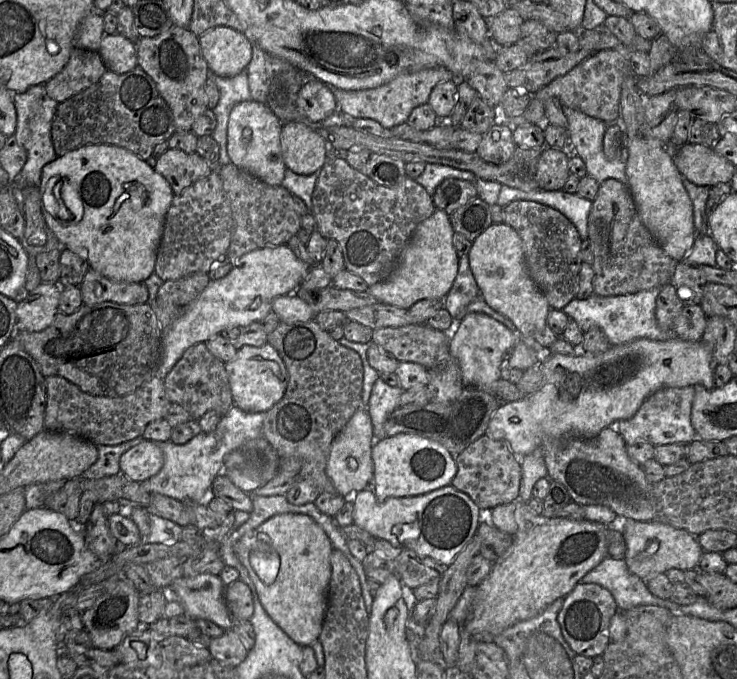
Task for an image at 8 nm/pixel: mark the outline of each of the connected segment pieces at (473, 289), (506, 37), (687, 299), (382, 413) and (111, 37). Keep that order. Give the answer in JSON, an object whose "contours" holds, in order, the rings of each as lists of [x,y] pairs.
{"contours":[[[[468,255],[459,257],[457,276],[443,299],[443,307],[455,318],[468,304],[480,296],[479,287],[471,271]]],[[[507,7],[497,16],[486,20],[490,37],[497,47],[508,46],[519,40],[524,20],[515,9]]],[[[680,261],[676,264],[669,283],[675,287],[678,297],[685,305],[701,305],[708,281],[700,268]]],[[[380,377],[375,381],[367,410],[373,425],[373,445],[387,437],[384,426],[389,415],[400,407],[400,397],[404,390],[391,387]]],[[[105,33],[98,52],[110,71],[126,73],[138,66],[137,44],[120,33]]]]}

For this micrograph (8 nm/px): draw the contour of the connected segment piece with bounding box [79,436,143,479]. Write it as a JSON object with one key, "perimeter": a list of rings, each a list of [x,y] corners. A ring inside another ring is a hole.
{"perimeter":[[[140,436],[118,445],[96,446],[98,451],[97,460],[79,477],[81,479],[99,479],[118,474],[120,472],[119,459],[122,454],[142,440],[143,438]]]}

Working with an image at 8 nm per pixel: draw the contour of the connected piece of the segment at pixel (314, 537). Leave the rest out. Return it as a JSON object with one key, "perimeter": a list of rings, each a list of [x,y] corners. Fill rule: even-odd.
{"perimeter":[[[297,513],[269,518],[234,545],[234,552],[247,569],[264,610],[302,647],[317,641],[322,630],[328,604],[332,550],[332,543],[319,524],[308,515]]]}

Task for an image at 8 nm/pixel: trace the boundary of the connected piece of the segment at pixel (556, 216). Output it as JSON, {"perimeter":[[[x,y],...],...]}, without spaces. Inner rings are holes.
{"perimeter":[[[516,200],[503,208],[504,223],[514,228],[523,243],[527,271],[545,295],[551,309],[562,310],[576,297],[582,264],[582,239],[575,225],[560,211],[530,200]]]}

